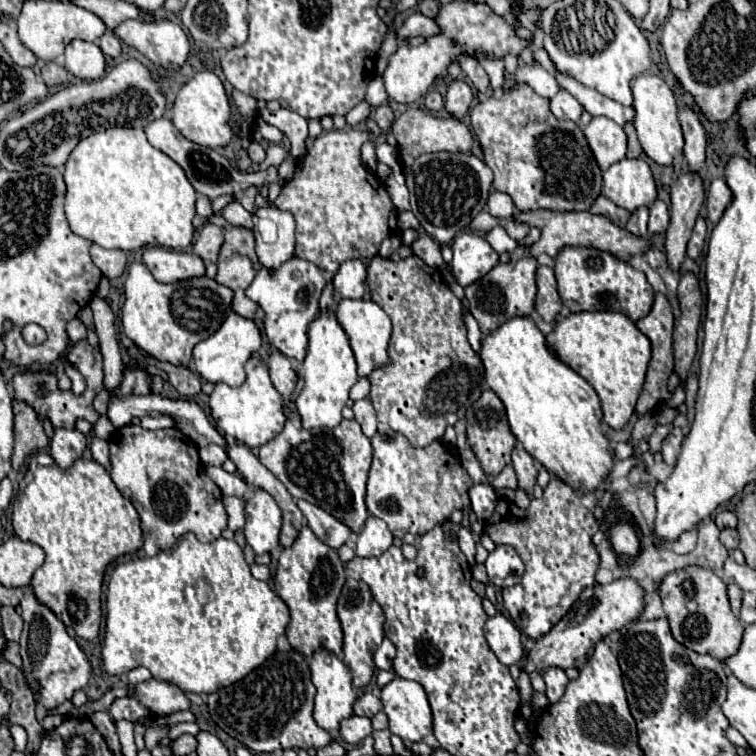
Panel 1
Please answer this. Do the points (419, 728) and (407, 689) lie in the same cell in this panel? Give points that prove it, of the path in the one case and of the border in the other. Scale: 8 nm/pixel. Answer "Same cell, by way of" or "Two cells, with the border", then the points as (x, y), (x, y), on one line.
Same cell, by way of (421, 714)

